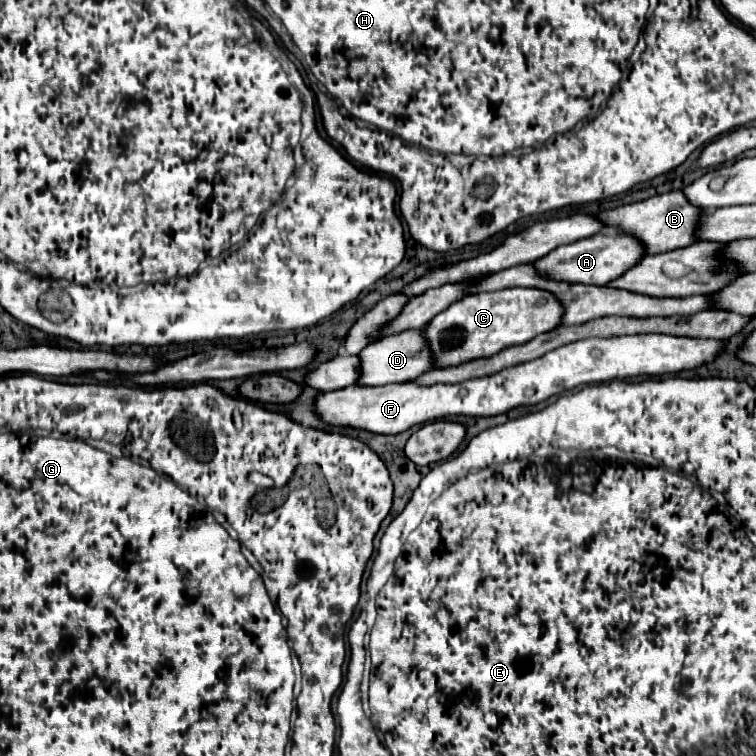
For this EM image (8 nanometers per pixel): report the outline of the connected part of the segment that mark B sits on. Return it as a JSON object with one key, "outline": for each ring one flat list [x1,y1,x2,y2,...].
{"outline":[[682,191,654,195,646,201,622,205,612,211,600,211,600,219,604,219,604,223,608,223,610,227,618,231,632,231,636,233,636,239,644,239,644,247,648,247,648,255,672,251,672,249,688,247,696,243,694,231,698,227,698,215,700,215,700,209,690,205]]}

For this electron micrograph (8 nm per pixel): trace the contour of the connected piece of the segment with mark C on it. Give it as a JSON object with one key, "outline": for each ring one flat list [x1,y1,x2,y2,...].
{"outline":[[512,287,494,293,468,295,452,303,440,315,432,317,422,331,426,335,424,339,432,355,432,367,446,369,496,355,498,351,512,345,528,343,540,333,556,329,560,319,562,319,562,305,554,295,536,289]]}

